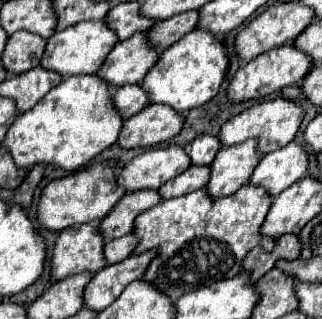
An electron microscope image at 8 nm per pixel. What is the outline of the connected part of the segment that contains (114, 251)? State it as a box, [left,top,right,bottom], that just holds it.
[104,235,138,265]

